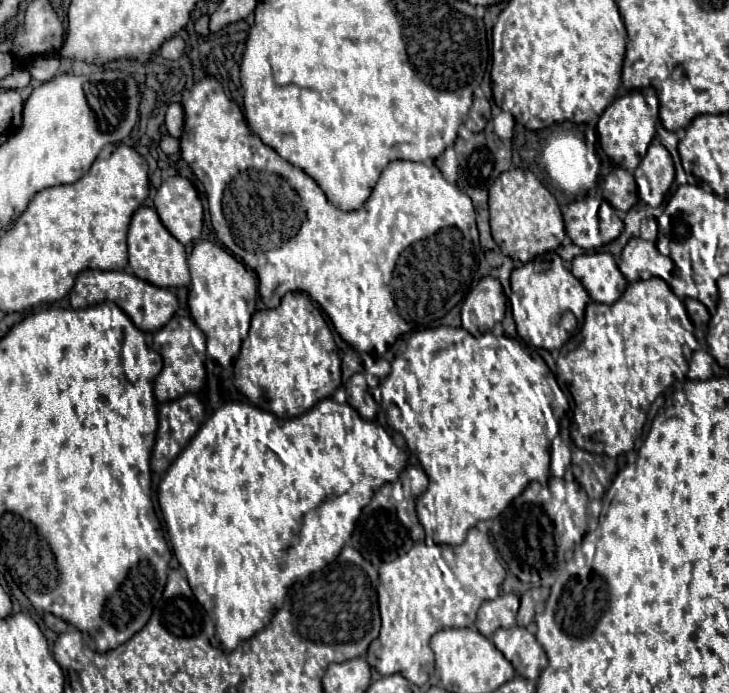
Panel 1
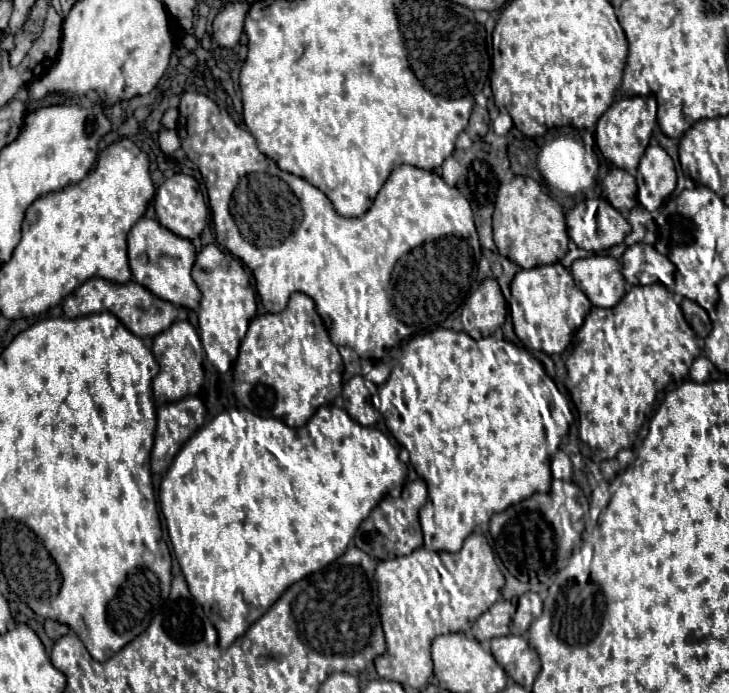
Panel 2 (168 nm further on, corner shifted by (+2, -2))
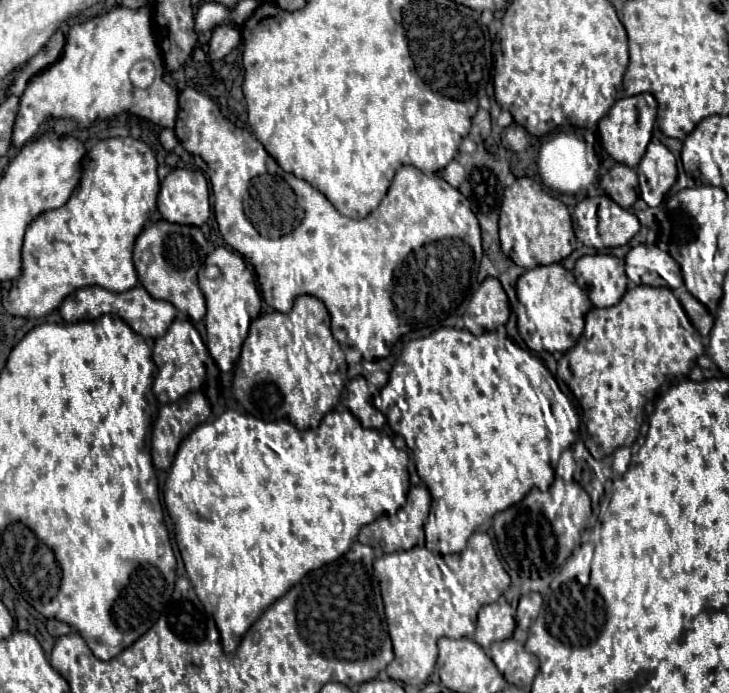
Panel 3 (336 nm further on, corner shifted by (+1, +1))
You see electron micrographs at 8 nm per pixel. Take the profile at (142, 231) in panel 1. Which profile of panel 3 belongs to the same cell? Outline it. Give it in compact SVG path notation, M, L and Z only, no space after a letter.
M164 219L148 225L136 239L134 247L134 265L142 287L154 299L170 301L188 319L200 321L206 315L206 305L204 295L198 287L198 271L204 265L208 253L212 253L212 249L214 247L206 241L200 227L168 223Z

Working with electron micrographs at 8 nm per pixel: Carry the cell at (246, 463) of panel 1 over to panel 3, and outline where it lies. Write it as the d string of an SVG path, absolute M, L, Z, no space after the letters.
M226 411L218 419L208 421L198 425L194 433L190 433L172 463L170 475L164 485L164 504L165 508L174 521L176 527L176 541L178 549L186 567L186 576L190 583L194 585L194 591L198 593L198 599L202 601L204 609L212 613L214 621L220 634L220 641L224 647L224 653L232 657L236 653L236 647L242 639L242 635L250 629L250 625L276 601L280 599L292 585L296 585L306 573L320 569L326 563L336 561L342 557L358 537L360 527L376 521L380 515L394 515L404 503L406 503L406 494L410 487L408 473L408 455L406 451L395 447L392 439L382 435L379 430L362 427L360 421L350 413L350 411L330 411L318 429L306 429L300 431L290 421L272 421L266 423L250 414L238 411Z

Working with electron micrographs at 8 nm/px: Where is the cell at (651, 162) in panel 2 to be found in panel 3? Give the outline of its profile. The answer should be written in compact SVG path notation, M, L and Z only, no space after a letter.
M652 139L637 174L640 197L648 206L657 207L668 198L677 179L676 157L658 139Z

